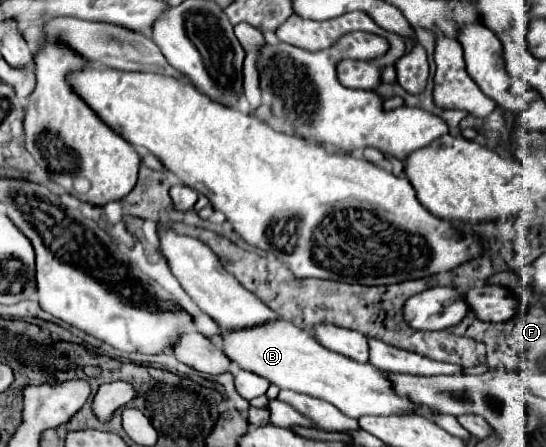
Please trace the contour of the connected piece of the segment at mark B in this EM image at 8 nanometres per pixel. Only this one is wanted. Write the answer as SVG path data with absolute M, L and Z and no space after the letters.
M276 320L276 324L266 324L266 328L248 328L248 332L224 332L222 336L224 352L234 360L242 370L254 372L278 388L294 390L300 394L310 394L334 404L342 414L350 418L360 418L366 414L372 416L426 416L432 418L436 412L412 402L406 396L394 392L392 382L384 370L374 368L372 364L362 364L352 358L340 356L324 348L310 332L296 328L290 322Z

